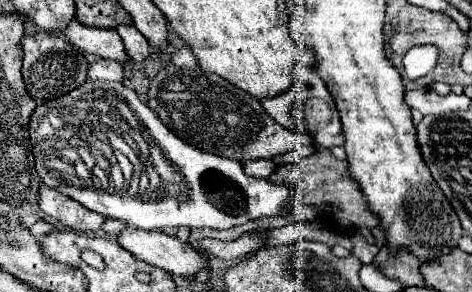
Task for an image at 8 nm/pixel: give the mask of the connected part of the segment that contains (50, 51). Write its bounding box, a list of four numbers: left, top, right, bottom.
[21,35,87,105]

